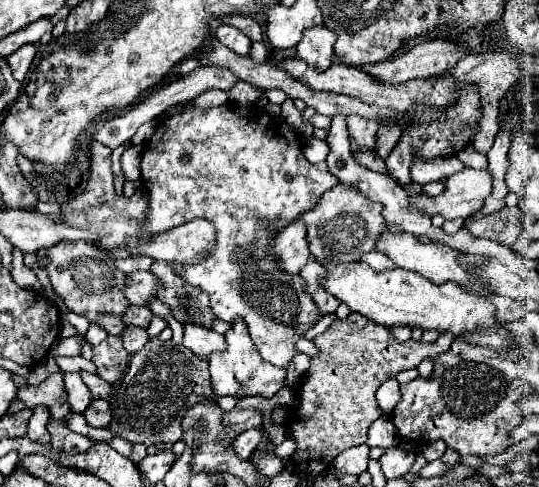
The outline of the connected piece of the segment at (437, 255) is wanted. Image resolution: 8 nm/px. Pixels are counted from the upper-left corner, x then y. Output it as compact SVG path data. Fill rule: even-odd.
M383 231L379 235L379 239L375 241L375 251L387 255L399 269L405 271L415 271L419 275L423 275L425 279L433 281L433 283L445 283L445 281L453 281L453 283L469 283L473 279L473 271L465 269L463 265L459 265L457 261L457 253L441 243L419 243L415 235L411 233L395 233L395 231Z

